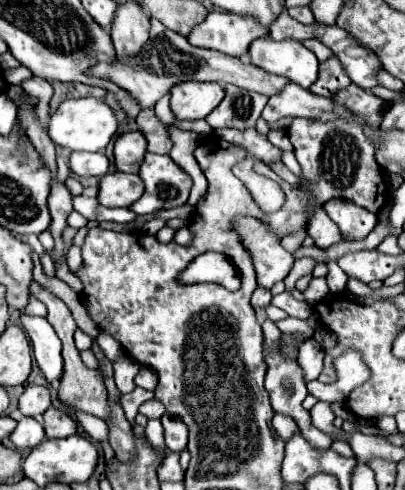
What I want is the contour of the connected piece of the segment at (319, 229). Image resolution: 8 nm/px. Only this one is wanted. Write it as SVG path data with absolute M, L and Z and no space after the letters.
M316 207L314 209L314 215L312 215L310 223L308 223L308 235L322 249L328 249L330 245L342 241L342 235L340 235L338 227L328 219L328 215L324 215L322 207Z

